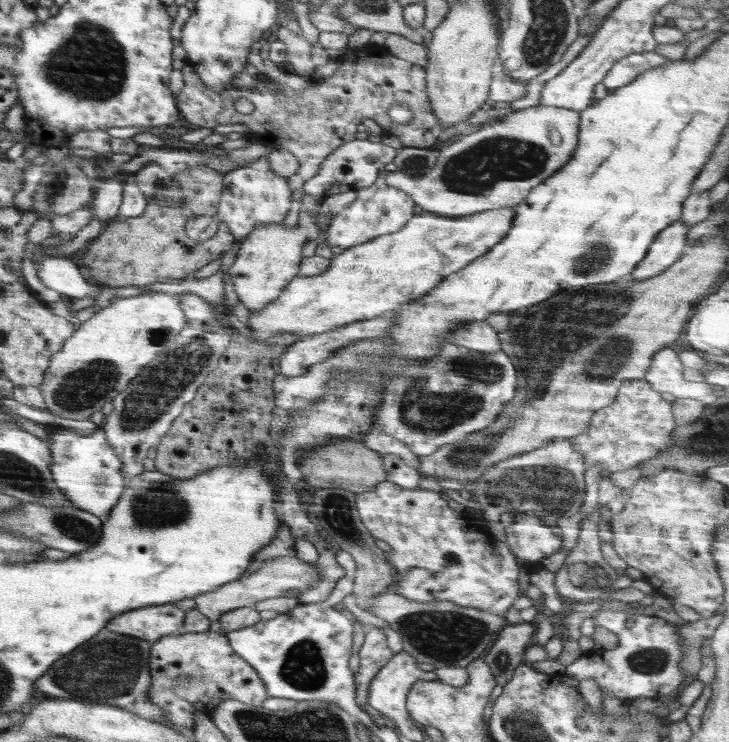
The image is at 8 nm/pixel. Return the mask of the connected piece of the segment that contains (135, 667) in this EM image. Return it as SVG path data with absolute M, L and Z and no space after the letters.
M102 630L90 642L74 648L70 654L54 662L40 676L34 687L41 694L52 694L52 698L76 698L94 704L107 704L122 707L152 721L168 724L162 708L150 702L150 666L148 657L152 644L143 638L126 634L114 634L110 630Z

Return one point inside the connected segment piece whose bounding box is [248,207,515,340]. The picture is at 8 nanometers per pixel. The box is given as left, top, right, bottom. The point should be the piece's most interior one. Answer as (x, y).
(374, 279)

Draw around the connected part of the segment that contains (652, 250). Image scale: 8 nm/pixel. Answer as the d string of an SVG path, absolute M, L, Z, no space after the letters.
M676 220L658 233L654 242L648 247L646 257L636 265L628 277L640 282L640 280L662 274L684 253L687 246L686 231L688 231L686 224L682 220Z

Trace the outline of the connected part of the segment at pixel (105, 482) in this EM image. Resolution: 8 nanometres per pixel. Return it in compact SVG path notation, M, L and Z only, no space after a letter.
M48 427L50 436L46 442L50 452L50 474L54 484L62 494L78 509L94 514L98 518L106 517L110 509L118 503L128 478L122 475L122 460L116 450L107 442L104 429L92 427L84 434L72 429Z

